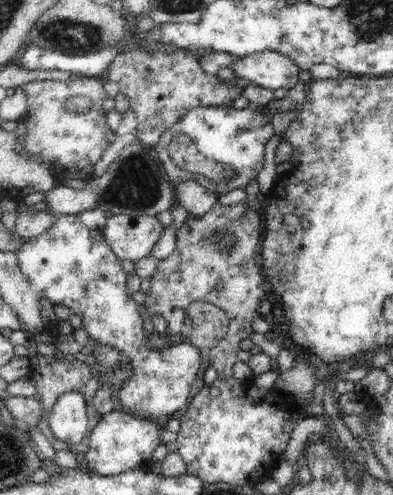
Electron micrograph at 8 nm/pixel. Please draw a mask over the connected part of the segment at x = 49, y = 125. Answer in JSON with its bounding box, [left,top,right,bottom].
[22,76,110,178]

